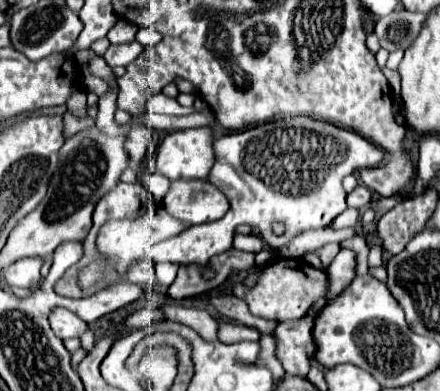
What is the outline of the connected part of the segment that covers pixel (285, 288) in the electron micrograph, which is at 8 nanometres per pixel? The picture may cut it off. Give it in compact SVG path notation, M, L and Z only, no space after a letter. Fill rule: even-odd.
M275 259L263 269L259 283L253 289L243 287L241 283L233 289L233 293L247 301L251 313L255 317L263 317L269 321L289 321L305 317L307 309L317 301L323 299L327 291L327 275L321 269L311 267L305 259Z

